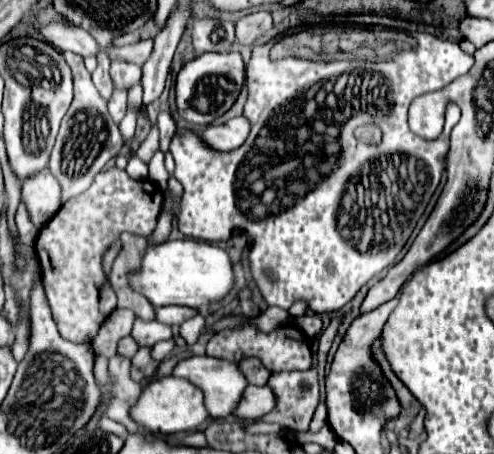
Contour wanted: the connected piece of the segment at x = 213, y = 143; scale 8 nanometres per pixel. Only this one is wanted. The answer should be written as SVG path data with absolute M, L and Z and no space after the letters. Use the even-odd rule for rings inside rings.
M239 116L233 120L227 120L225 124L211 124L203 132L199 132L199 138L215 152L231 152L237 150L249 134L249 122Z

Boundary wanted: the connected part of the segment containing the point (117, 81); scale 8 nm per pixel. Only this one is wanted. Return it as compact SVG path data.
M113 60L111 78L117 88L131 88L135 82L141 80L141 64L127 62L127 60Z

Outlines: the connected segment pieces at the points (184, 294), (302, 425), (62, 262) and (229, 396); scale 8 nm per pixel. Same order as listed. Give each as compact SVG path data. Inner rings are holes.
M183 238L183 240L169 240L163 242L159 246L149 246L145 250L143 256L143 266L137 274L131 274L131 286L133 290L141 292L153 306L169 306L169 304L177 304L177 306L189 306L199 310L201 306L211 306L221 302L235 286L235 274L233 274L233 264L231 258L227 256L227 252L215 244L209 242L201 242L201 240L193 240L193 238Z
M317 370L277 372L269 384L277 392L277 408L263 416L265 422L279 422L283 428L299 432L307 430L311 416L319 404Z
M117 166L101 170L89 190L67 200L41 230L35 244L43 268L41 278L53 320L65 340L91 344L107 316L117 308L117 294L101 262L123 232L135 236L149 236L153 232L163 208L163 192L151 184L151 188L155 188L153 196L145 190L147 186L145 182L129 178L129 174Z
M191 356L183 362L179 362L175 366L173 374L197 384L205 392L205 400L207 400L205 406L207 406L211 418L217 418L217 420L223 420L223 418L231 416L235 412L235 408L241 402L243 392L249 384L235 362L229 362L229 360L223 360L223 358L211 358L211 356Z

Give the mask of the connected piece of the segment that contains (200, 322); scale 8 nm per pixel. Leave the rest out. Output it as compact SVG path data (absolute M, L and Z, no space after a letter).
M197 314L195 318L191 318L191 320L187 320L187 322L183 322L183 324L181 324L179 334L181 334L181 336L183 336L183 340L191 346L191 344L195 344L195 342L199 340L199 336L201 336L203 328L205 328L205 318L203 318L201 314Z

